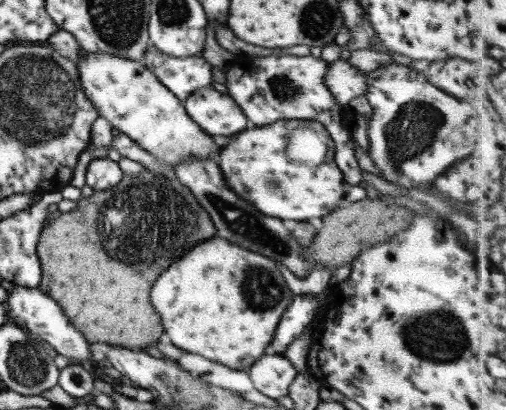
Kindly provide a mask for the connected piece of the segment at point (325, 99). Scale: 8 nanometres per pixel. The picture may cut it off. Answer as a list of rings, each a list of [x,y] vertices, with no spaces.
[[[267,55],[267,57],[255,57],[249,59],[243,67],[229,67],[225,75],[225,89],[227,95],[240,107],[244,116],[251,121],[253,125],[267,125],[277,120],[315,120],[319,122],[330,136],[334,143],[334,162],[343,175],[343,182],[349,184],[358,184],[361,178],[361,171],[357,162],[355,162],[354,148],[356,143],[350,135],[350,125],[354,121],[355,113],[347,104],[339,104],[325,87],[325,72],[327,72],[329,63],[321,58],[295,55]]]

